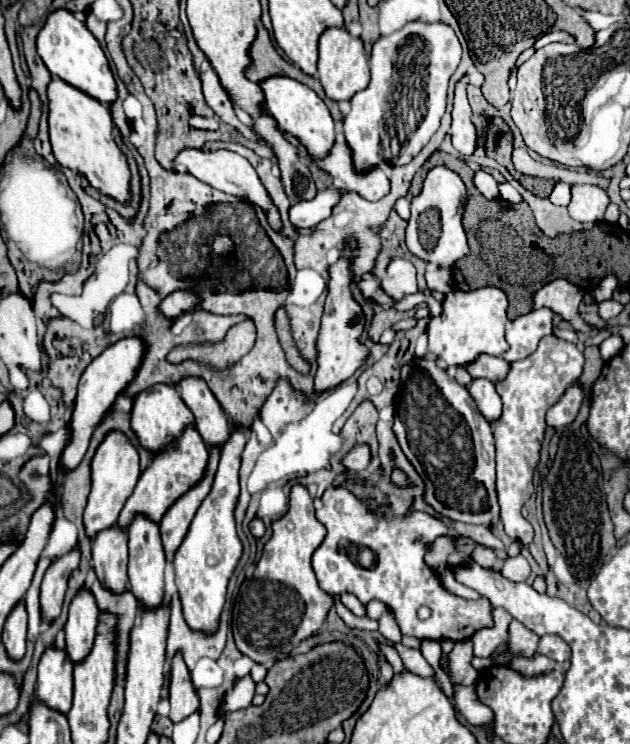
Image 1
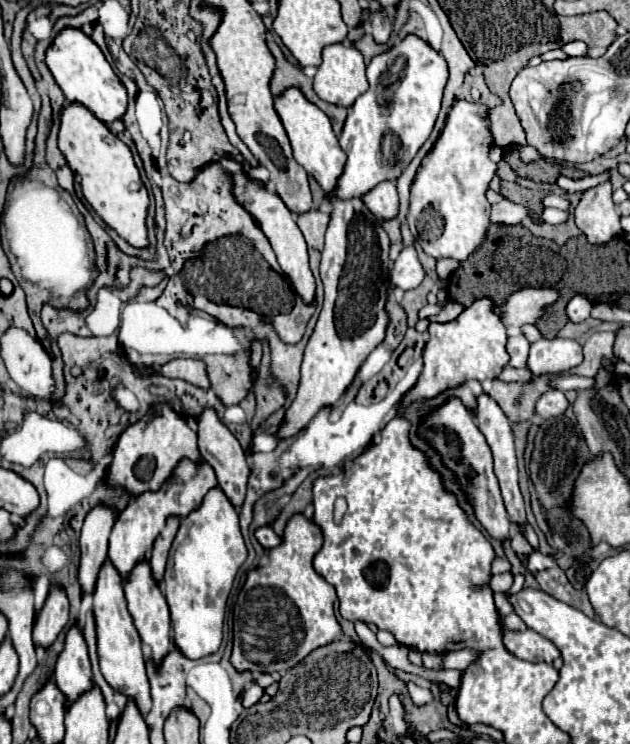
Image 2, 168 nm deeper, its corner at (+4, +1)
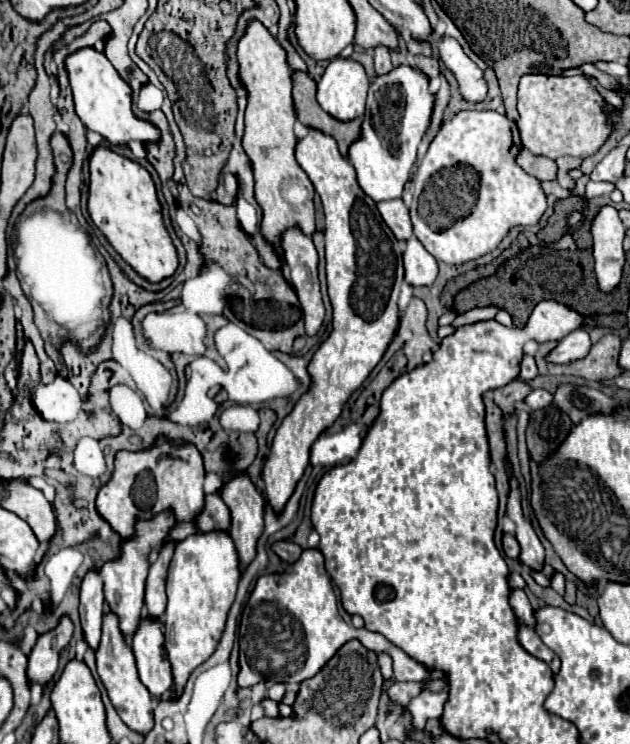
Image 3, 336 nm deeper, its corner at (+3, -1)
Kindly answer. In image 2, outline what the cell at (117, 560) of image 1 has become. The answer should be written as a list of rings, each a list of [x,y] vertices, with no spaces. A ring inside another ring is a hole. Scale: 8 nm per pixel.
[[[107,561],[101,567],[97,587],[93,593],[93,615],[97,625],[97,655],[99,655],[99,669],[105,681],[127,699],[133,699],[141,715],[147,715],[152,708],[152,699],[149,697],[149,681],[145,673],[145,659],[141,651],[141,639],[137,629],[133,627],[131,615],[127,611],[125,593],[123,593],[123,579],[117,575],[117,569]]]

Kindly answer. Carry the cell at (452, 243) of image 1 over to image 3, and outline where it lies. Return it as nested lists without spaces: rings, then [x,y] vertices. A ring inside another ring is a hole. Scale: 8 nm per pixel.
[[[460,111],[452,119],[444,121],[442,129],[430,143],[424,159],[418,165],[418,175],[414,181],[414,201],[410,205],[410,217],[414,235],[420,239],[420,243],[426,247],[430,255],[434,255],[438,261],[458,265],[466,261],[474,261],[490,251],[494,251],[500,241],[508,235],[508,231],[514,225],[536,225],[546,211],[546,195],[540,189],[540,181],[526,171],[522,171],[514,159],[520,151],[522,143],[518,137],[516,123],[510,121],[506,115],[500,115],[496,111]],[[434,215],[456,215],[452,225],[434,229],[434,225],[428,221],[434,219]]]

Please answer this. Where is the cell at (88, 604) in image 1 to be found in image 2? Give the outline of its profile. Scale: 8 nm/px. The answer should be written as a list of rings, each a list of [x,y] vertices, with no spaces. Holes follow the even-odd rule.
[[[71,627],[67,631],[65,649],[57,659],[53,681],[57,689],[65,695],[65,709],[69,709],[83,693],[93,689],[93,673],[87,655],[87,645],[77,627]]]

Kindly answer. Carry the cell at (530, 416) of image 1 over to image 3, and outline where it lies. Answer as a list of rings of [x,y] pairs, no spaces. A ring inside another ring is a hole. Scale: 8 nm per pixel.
[[[576,329],[558,341],[558,345],[546,355],[546,361],[554,363],[554,365],[566,365],[566,363],[584,359],[588,355],[590,347],[592,347],[592,343],[590,343],[588,333],[582,329]]]

